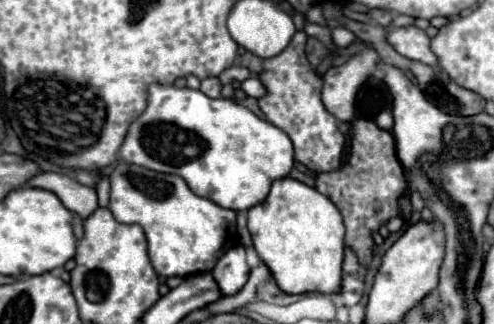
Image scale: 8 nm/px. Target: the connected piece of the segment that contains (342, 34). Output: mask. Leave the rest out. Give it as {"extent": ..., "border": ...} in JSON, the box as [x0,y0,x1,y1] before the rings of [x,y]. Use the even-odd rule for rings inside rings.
{"extent":[333,27,355,47],"border":[[[335,27],[333,29],[333,41],[337,43],[337,47],[347,47],[355,41],[355,35],[351,31],[345,31],[345,27]],[[343,29],[343,31],[339,31]]]}

